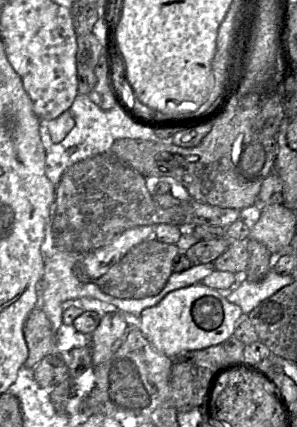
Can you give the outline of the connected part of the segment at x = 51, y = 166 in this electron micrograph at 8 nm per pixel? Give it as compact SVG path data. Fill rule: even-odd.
M46 122L40 123L40 137L46 152L46 175L57 186L64 172L72 166L70 159L75 156L73 152L77 147L71 147L72 144L62 145L61 142L53 143Z

